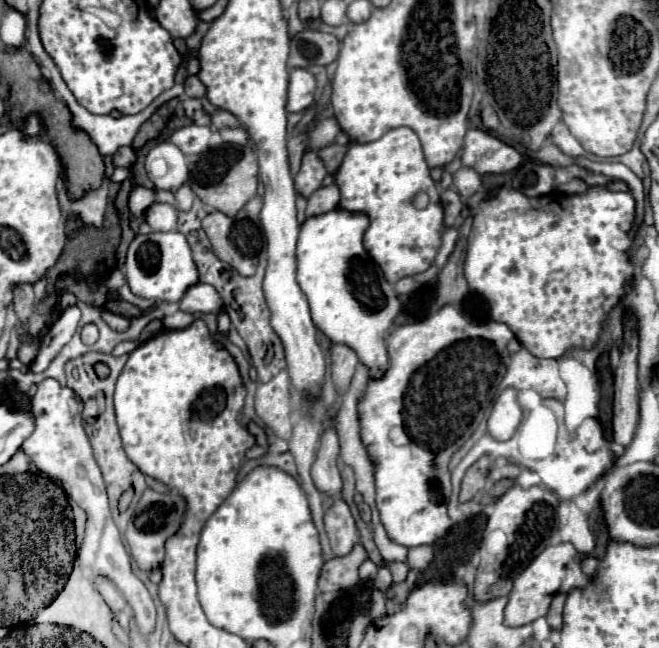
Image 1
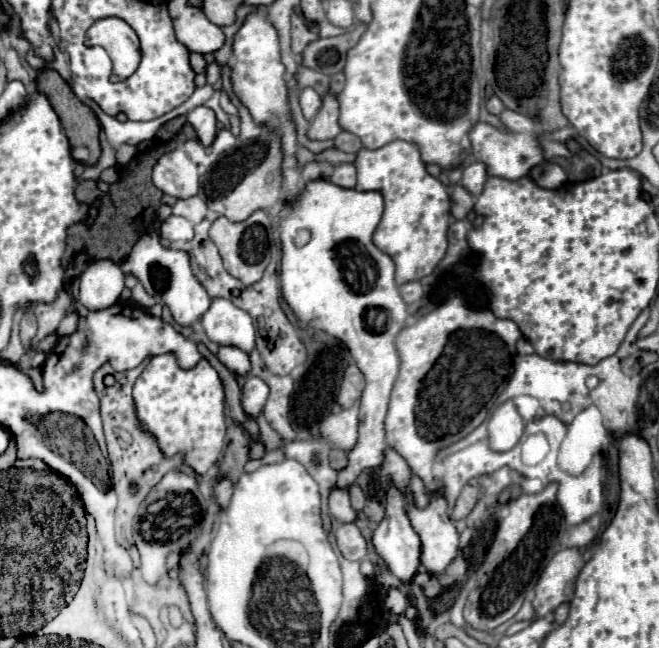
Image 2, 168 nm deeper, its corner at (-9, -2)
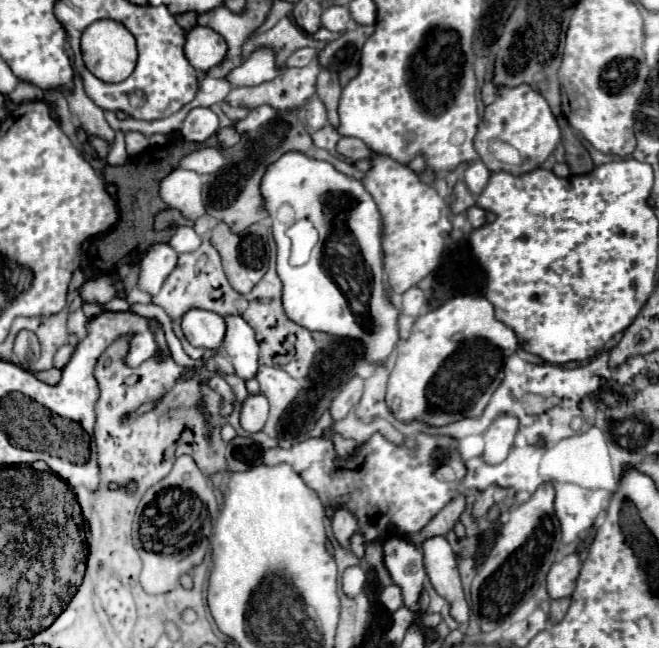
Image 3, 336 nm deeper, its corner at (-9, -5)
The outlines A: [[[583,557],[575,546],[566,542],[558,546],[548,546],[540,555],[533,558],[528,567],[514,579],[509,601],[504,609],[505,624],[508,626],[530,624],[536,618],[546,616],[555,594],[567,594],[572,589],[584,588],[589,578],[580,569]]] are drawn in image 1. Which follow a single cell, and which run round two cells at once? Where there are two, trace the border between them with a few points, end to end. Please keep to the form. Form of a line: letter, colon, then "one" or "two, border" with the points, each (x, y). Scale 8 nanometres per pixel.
A: one

